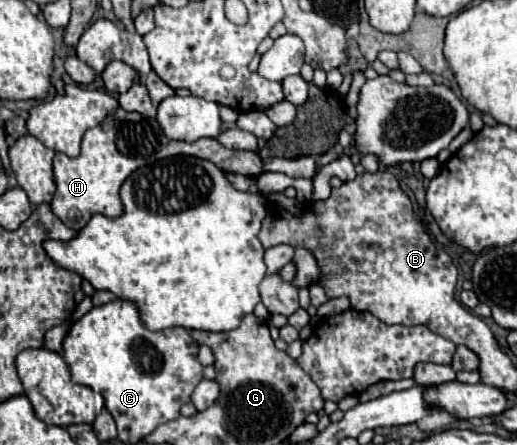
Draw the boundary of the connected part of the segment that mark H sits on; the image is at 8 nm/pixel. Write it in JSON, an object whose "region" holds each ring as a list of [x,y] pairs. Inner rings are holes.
{"region":[[[120,106],[106,116],[106,122],[86,130],[82,138],[82,152],[78,158],[70,158],[66,154],[54,156],[54,182],[56,194],[52,200],[54,214],[76,232],[82,230],[94,214],[104,214],[108,218],[116,218],[122,214],[124,206],[120,202],[118,190],[122,182],[140,166],[146,166],[154,160],[168,156],[198,156],[214,162],[222,170],[238,172],[244,176],[260,176],[262,160],[256,152],[244,150],[228,150],[218,144],[214,138],[202,138],[196,142],[176,142],[168,140],[160,130],[160,124],[154,118],[144,118],[138,112],[126,112]]]}

